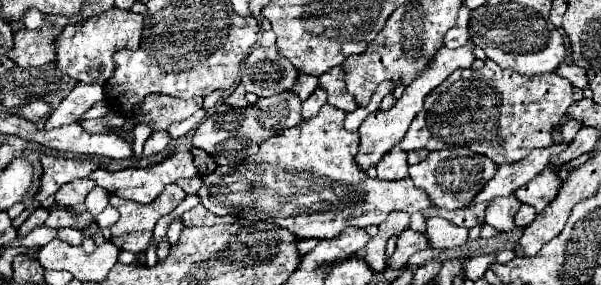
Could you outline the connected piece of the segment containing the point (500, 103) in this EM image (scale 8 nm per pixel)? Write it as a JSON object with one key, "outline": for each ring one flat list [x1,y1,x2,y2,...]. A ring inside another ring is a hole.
{"outline":[[486,61,486,65,478,71,456,69,452,75,448,75,448,79,442,85,438,85,432,93,428,93,428,97,424,99,424,109,410,123,404,139,400,141,400,147,408,153,422,147,434,151,434,149,444,149,448,145,466,145,474,153,490,157,496,165,516,163,522,161,532,149,548,147,552,143,552,129,560,123,568,107,574,103,572,91,574,91,572,83,556,73,550,73,550,77,538,75,528,79,514,71,500,69,494,61],[482,79,492,91,484,91]]}

